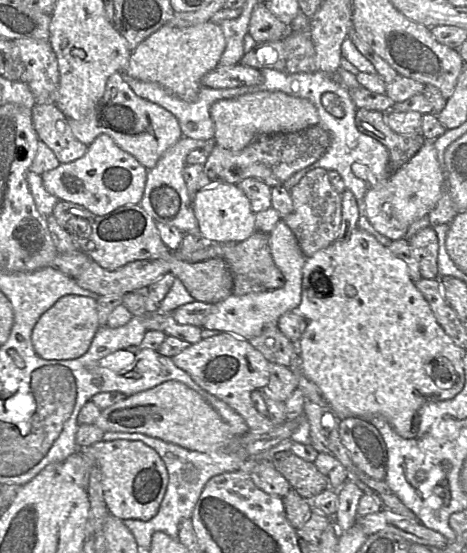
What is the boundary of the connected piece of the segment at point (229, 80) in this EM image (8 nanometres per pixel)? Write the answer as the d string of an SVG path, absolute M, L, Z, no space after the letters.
M240 63L230 66L217 65L202 78L202 85L214 89L227 89L259 84L260 70Z

